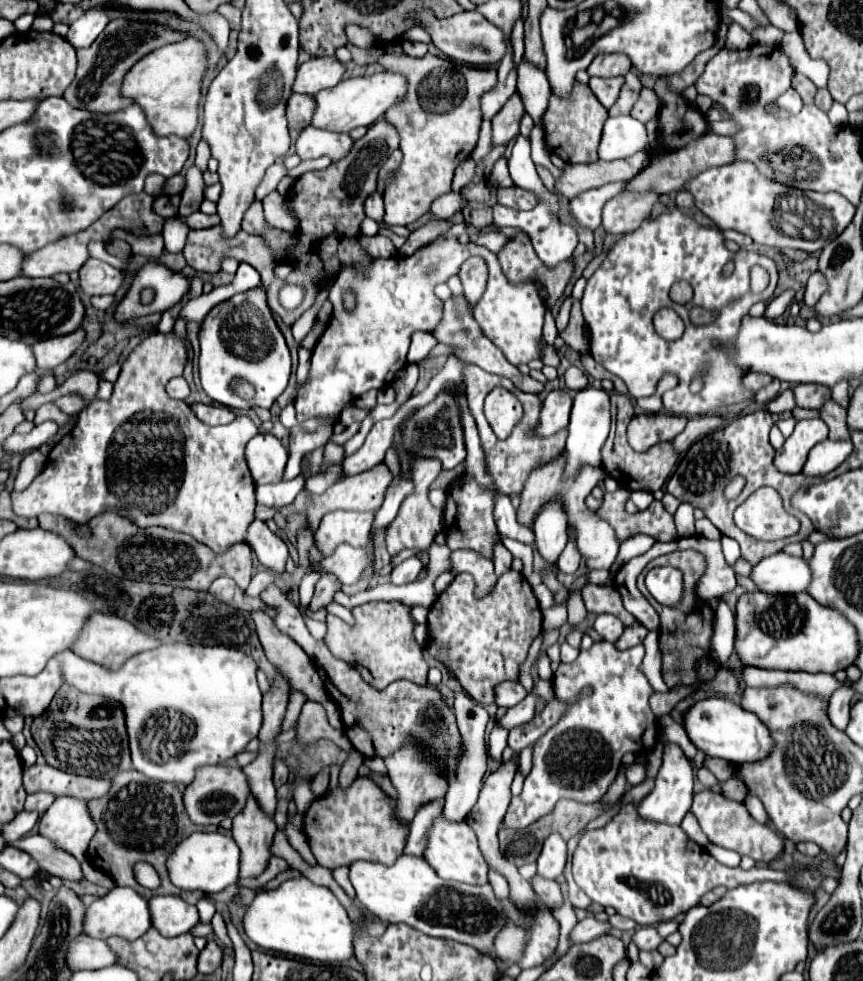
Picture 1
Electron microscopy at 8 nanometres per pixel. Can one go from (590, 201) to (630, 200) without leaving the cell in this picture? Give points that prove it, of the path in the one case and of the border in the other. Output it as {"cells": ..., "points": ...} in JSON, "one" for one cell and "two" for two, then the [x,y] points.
{"cells":"two","points":[[601,227],[603,208],[606,206],[606,203],[608,201],[611,201],[614,197],[621,195],[625,190],[627,190]]}

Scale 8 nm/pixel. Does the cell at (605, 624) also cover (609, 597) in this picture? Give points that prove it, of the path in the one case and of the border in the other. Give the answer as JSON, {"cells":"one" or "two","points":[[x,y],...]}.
{"cells":"two","points":[[598,615],[601,615],[602,613],[609,613],[615,615],[618,619],[620,619],[620,621],[622,621],[622,623],[625,623],[626,627]]}

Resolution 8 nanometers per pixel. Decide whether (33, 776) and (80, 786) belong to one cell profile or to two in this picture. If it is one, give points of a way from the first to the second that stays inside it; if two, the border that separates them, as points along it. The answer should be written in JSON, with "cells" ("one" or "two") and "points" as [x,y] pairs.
{"cells":"one","points":[[46,784],[62,789]]}

